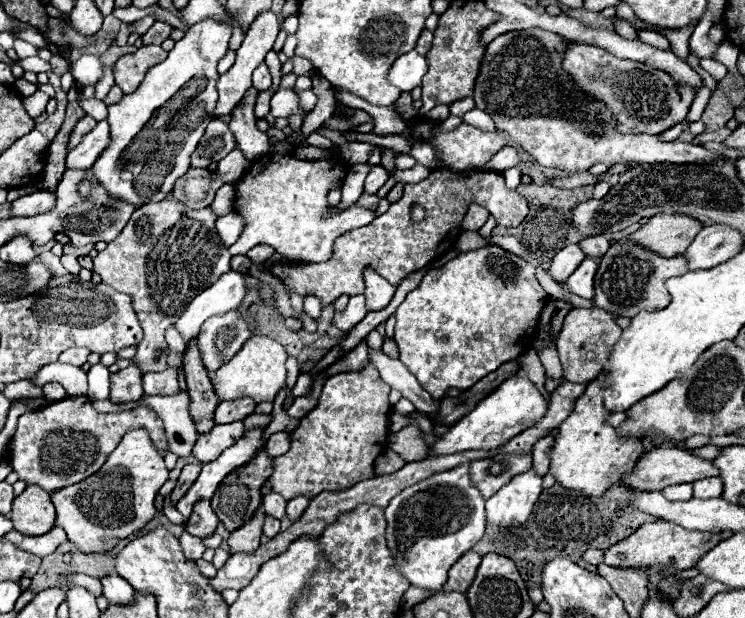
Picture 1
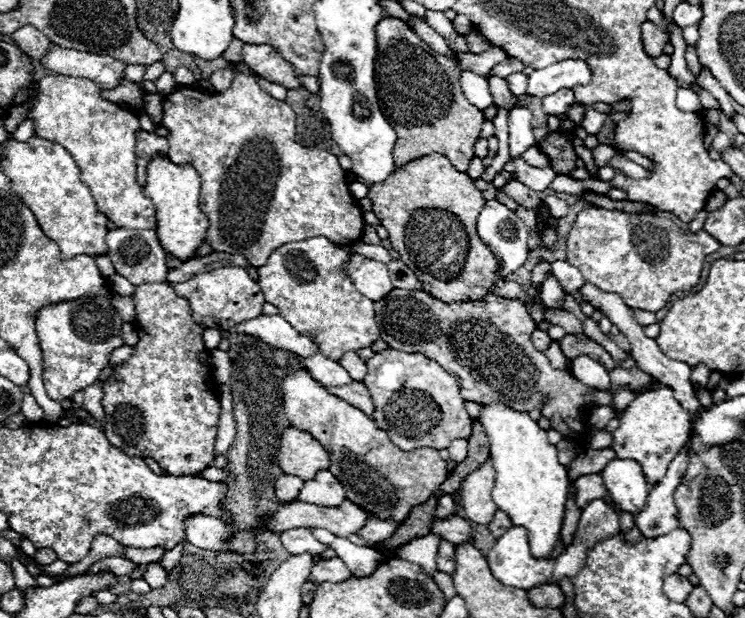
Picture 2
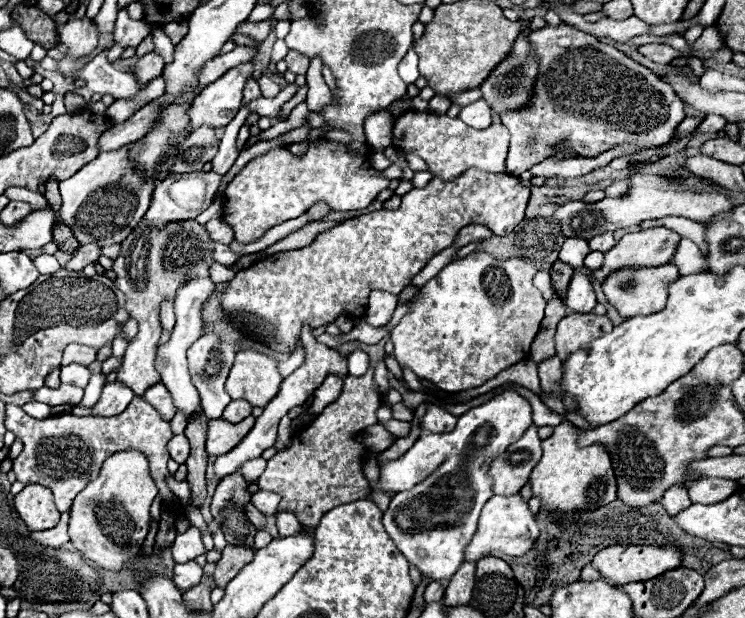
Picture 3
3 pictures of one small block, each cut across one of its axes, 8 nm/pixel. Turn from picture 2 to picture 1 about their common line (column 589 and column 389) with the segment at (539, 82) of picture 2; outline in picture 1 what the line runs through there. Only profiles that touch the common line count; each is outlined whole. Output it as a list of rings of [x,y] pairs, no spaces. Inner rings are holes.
[[[416,50],[406,52],[404,56],[398,56],[388,72],[388,82],[402,92],[412,92],[416,86],[420,86],[422,76],[428,70],[428,62],[424,56],[420,56]]]

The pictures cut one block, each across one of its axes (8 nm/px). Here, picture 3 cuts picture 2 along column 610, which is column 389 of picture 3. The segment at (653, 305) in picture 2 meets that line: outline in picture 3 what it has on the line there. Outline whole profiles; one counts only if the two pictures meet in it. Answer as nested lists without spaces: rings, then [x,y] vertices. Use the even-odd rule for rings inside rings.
[[[468,168],[452,182],[442,182],[440,178],[432,178],[426,188],[414,188],[406,196],[402,196],[402,204],[398,210],[376,210],[370,214],[344,220],[334,228],[330,228],[328,232],[318,234],[312,240],[314,246],[278,252],[264,260],[254,262],[250,268],[238,270],[220,296],[240,296],[238,300],[240,314],[234,316],[228,310],[226,314],[244,336],[260,344],[266,344],[276,352],[292,354],[300,342],[300,332],[304,324],[316,330],[324,324],[332,324],[342,314],[346,314],[348,318],[362,318],[368,310],[368,296],[372,290],[380,288],[384,292],[400,294],[432,256],[436,256],[454,242],[456,234],[464,226],[484,224],[496,236],[510,234],[520,224],[520,220],[524,220],[528,198],[530,198],[530,188],[522,186],[516,176],[508,174],[490,174],[478,168]]]

